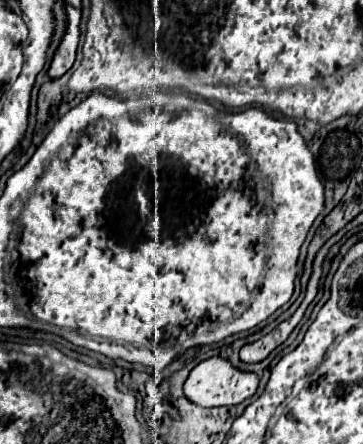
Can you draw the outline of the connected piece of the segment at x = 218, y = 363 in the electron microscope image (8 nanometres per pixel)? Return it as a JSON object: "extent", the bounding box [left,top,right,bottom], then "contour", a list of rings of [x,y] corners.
{"extent":[185,357,259,407],"contour":[[[211,357],[201,361],[193,371],[189,373],[185,381],[185,395],[191,403],[199,407],[223,407],[223,405],[239,405],[241,401],[249,399],[259,385],[259,377],[255,373],[245,373],[235,369],[227,359]]]}

